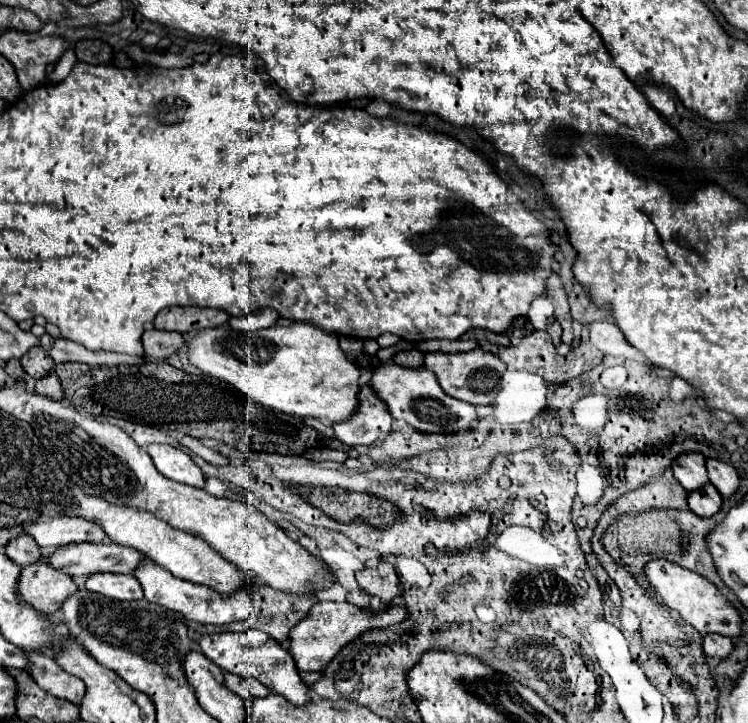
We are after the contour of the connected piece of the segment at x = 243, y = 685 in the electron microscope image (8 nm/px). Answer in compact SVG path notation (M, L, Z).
M225 673L225 685L227 685L231 691L235 691L237 695L245 697L245 699L267 697L267 695L271 693L263 683L251 679L251 677L239 677L239 675L233 675L233 673Z

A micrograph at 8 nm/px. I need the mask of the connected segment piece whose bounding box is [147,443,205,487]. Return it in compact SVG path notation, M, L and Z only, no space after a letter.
M149 445L147 453L153 459L153 465L157 467L157 471L173 481L185 483L185 485L193 485L193 487L203 487L205 477L201 473L201 469L193 463L193 459L173 447L173 445Z

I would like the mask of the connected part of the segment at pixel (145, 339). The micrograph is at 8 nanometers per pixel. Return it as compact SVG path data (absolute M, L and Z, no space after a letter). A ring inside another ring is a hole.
M151 329L145 331L141 337L145 357L155 357L155 359L165 359L177 353L185 345L185 337L177 331L159 331Z

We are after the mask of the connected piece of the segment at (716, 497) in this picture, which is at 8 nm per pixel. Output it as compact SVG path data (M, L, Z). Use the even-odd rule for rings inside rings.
M707 485L701 491L691 491L687 501L689 501L689 509L695 515L699 515L699 517L713 517L715 513L719 513L723 497L719 495L719 491L713 485L711 487Z

